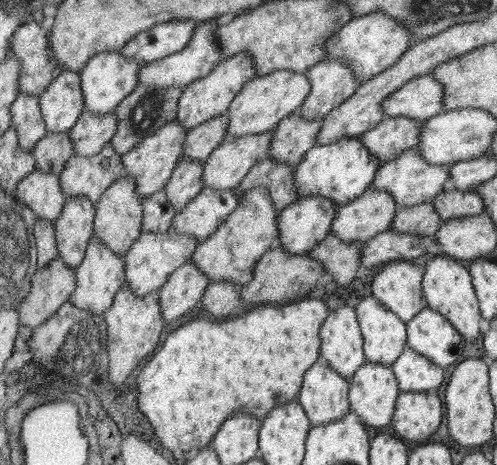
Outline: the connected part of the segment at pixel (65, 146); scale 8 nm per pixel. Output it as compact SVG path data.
M47 132L32 152L37 161L37 169L51 174L59 174L66 162L74 156L69 132Z

